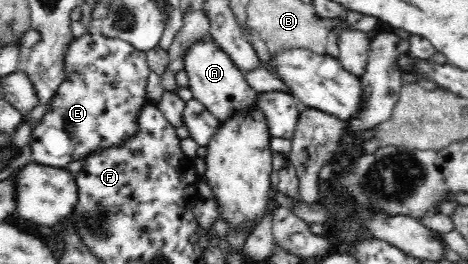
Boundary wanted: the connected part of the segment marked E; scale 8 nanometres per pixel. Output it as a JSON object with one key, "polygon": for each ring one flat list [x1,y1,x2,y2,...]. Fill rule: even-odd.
{"polygon":[[80,31,79,38,70,45,65,55,65,67,69,76,60,84,50,101,49,110,34,128,31,141,33,163,56,169,67,168,71,162,84,160,95,148,118,144,124,136,134,131,135,112,142,105,152,103,146,92,151,70,146,61,146,52,138,51,127,41]]}

